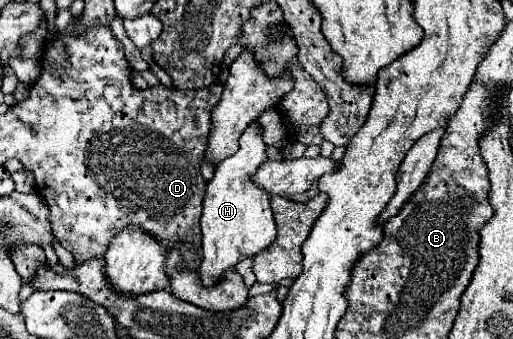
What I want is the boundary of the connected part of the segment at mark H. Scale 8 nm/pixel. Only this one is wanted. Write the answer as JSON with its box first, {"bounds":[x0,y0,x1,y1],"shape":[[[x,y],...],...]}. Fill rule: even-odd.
{"bounds":[201,121,275,285],"shape":[[[259,121],[251,123],[239,139],[239,151],[233,157],[217,163],[213,179],[207,183],[203,213],[201,213],[201,233],[203,233],[203,263],[201,277],[203,285],[213,285],[223,277],[223,271],[235,267],[243,257],[253,257],[275,239],[275,221],[269,207],[271,197],[263,187],[253,183],[253,175],[259,165],[267,161],[267,145],[263,141],[263,127]]]}

